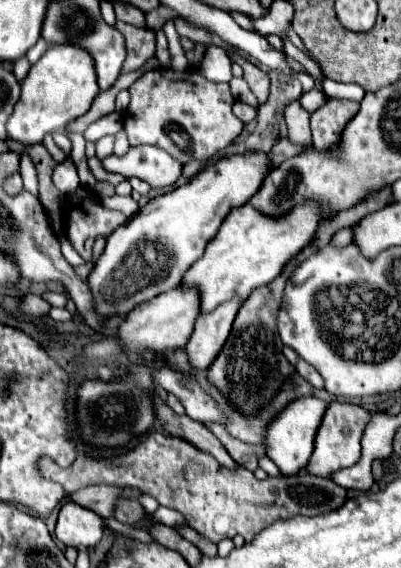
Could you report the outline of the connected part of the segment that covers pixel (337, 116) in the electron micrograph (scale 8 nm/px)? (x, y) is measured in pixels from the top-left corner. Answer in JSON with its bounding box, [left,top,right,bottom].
[310,99,358,151]

